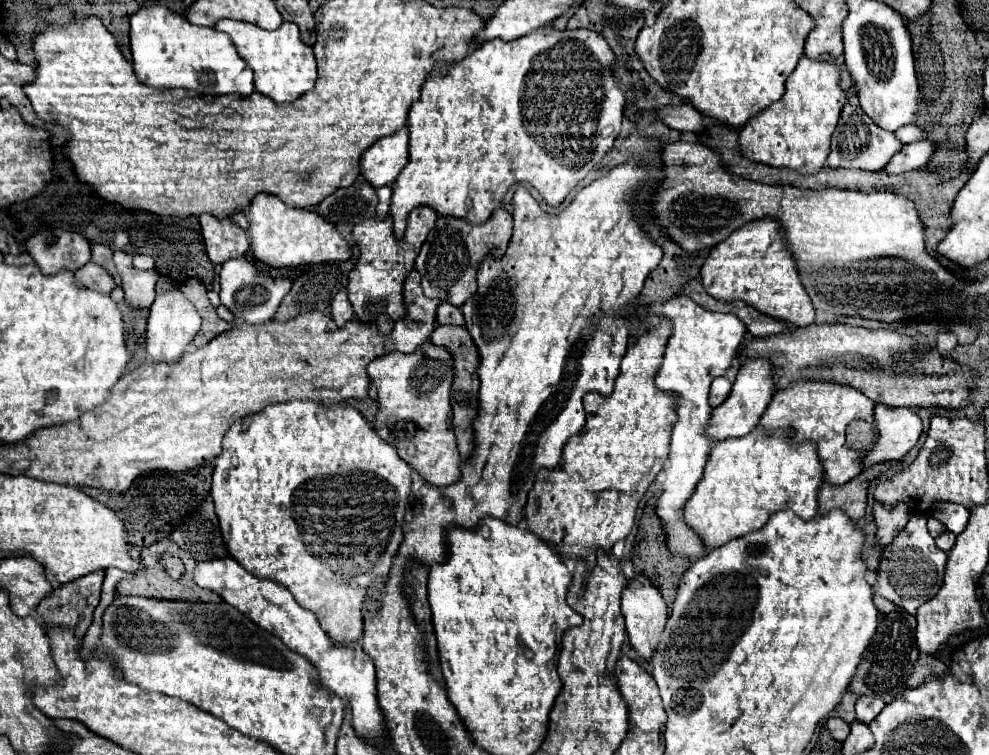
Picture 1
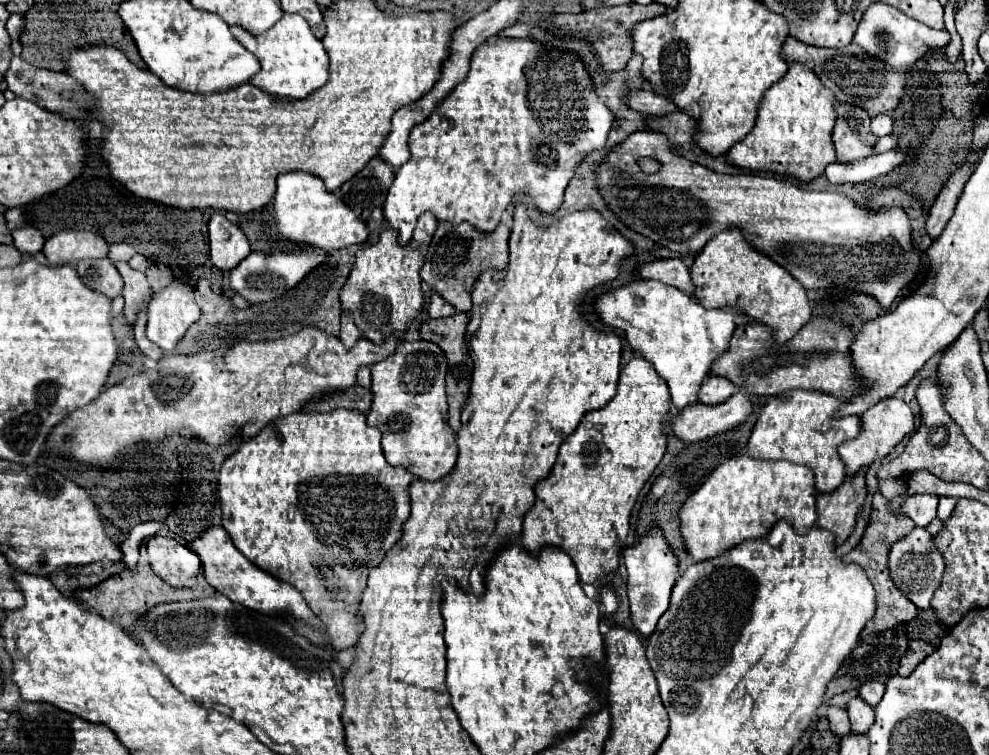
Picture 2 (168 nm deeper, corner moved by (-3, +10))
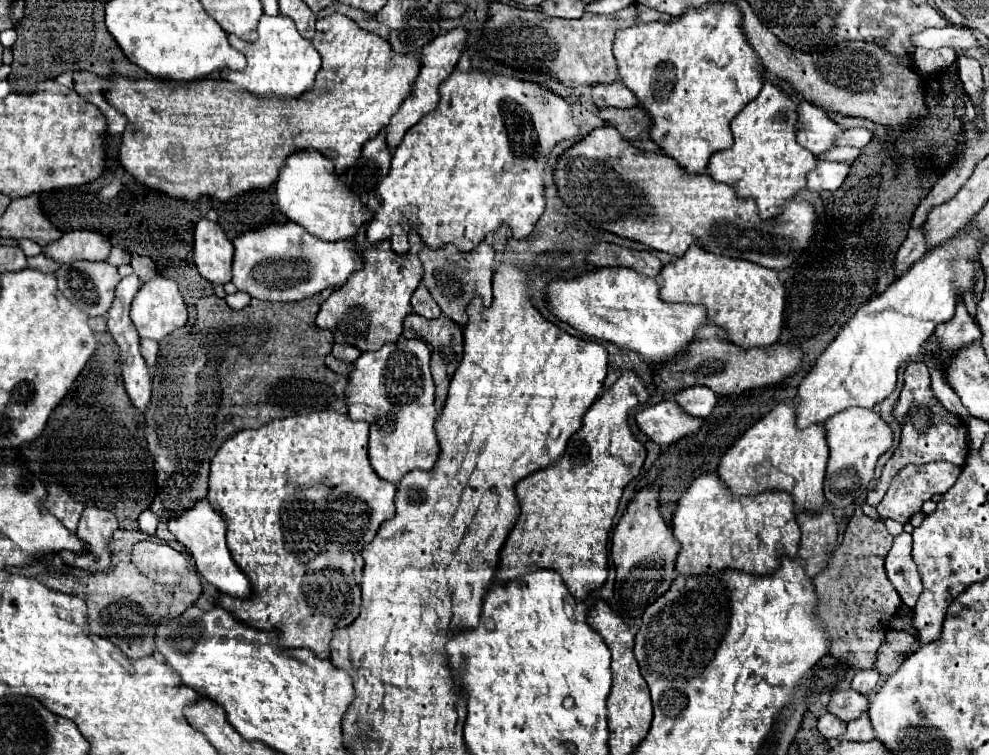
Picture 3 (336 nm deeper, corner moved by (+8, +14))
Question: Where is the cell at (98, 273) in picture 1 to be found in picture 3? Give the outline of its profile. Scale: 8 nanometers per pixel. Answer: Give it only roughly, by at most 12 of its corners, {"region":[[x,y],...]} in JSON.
{"region":[[76,260],[56,272],[60,292],[88,316],[104,316],[120,274]]}

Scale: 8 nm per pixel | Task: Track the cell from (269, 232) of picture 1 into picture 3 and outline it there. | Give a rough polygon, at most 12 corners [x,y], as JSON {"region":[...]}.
{"region":[[314,150],[288,156],[278,210],[326,242],[354,238],[366,206]]}

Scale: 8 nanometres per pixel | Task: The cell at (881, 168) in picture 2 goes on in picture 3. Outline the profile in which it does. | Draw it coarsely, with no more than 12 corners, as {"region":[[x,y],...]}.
{"region":[[820,160],[808,174],[814,192],[836,190],[850,174],[850,162]]}

